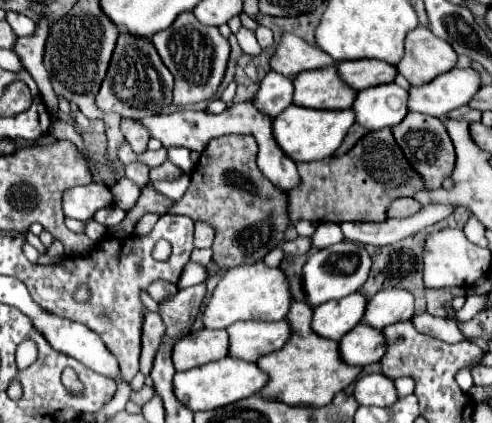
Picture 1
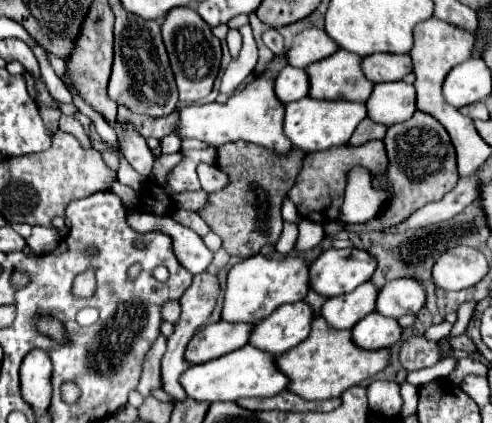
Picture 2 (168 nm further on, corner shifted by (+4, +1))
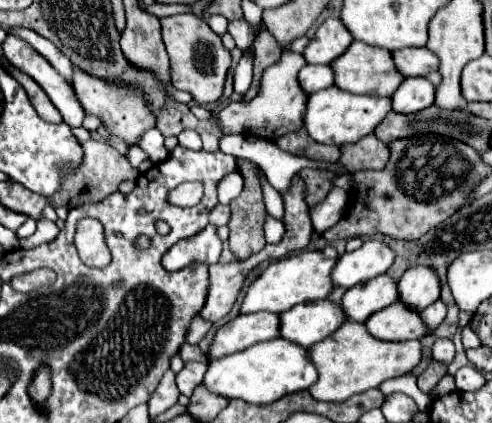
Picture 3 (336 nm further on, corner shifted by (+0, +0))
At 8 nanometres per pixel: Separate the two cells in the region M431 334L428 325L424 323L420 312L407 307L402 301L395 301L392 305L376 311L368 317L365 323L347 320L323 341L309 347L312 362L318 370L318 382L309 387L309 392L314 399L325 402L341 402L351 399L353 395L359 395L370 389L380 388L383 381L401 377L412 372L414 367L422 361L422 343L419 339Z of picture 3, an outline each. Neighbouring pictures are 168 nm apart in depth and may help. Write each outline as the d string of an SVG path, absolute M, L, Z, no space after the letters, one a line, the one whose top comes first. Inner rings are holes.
M399 300L370 315L365 326L370 335L382 341L419 340L432 333L420 312Z
M347 320L323 341L309 347L312 362L318 370L318 382L309 387L314 399L341 402L370 389L380 388L383 381L412 372L422 361L422 343L419 340L382 341L368 333L365 323Z

